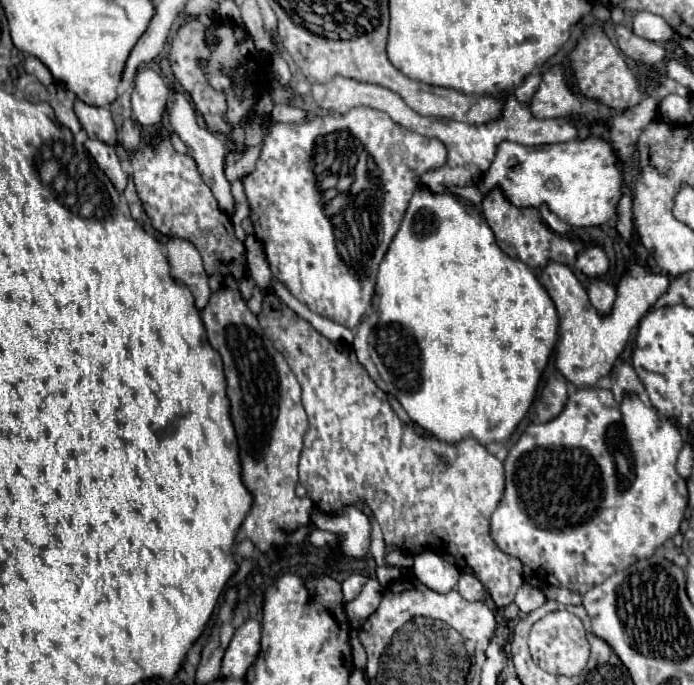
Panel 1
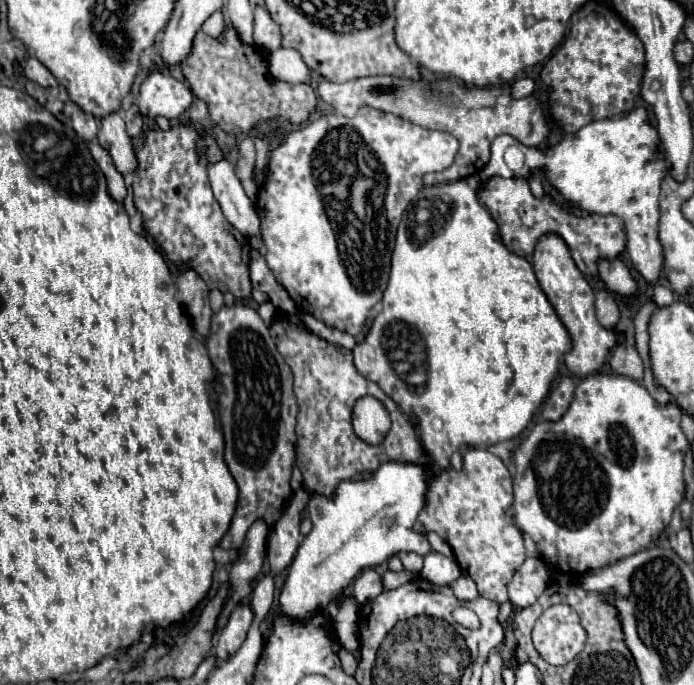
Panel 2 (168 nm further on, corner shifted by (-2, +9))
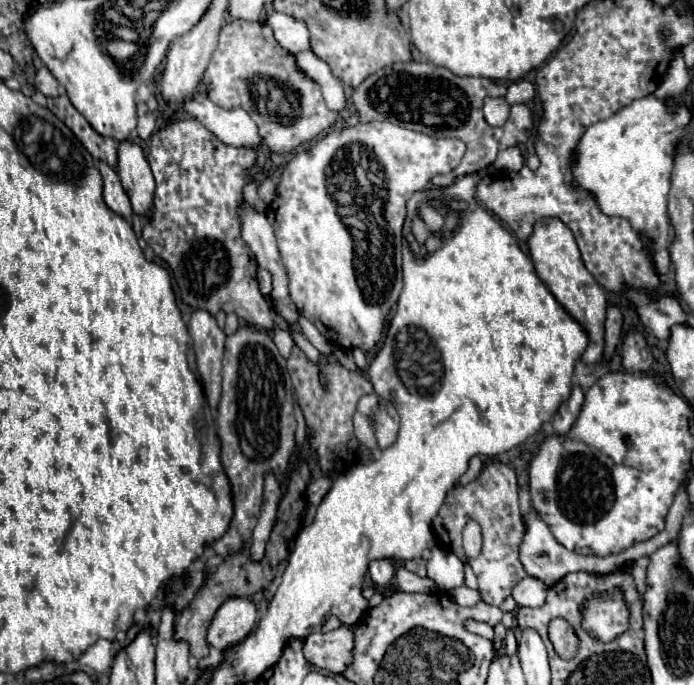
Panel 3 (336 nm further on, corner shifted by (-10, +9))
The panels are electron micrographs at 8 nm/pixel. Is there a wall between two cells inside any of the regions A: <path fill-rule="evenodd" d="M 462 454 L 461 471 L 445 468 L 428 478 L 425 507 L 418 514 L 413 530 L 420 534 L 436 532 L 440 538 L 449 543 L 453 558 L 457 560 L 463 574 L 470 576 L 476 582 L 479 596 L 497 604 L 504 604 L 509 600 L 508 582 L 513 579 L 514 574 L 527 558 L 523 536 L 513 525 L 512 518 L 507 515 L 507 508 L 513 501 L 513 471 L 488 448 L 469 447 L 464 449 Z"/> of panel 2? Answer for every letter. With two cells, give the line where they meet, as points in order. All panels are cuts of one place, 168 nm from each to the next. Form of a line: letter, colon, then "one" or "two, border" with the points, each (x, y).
A: one

